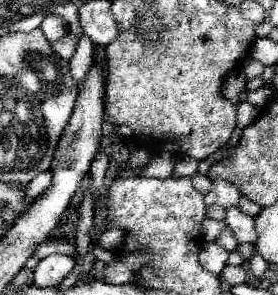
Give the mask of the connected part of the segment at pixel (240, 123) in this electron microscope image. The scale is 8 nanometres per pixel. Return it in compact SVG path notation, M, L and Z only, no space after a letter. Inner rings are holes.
M241 102L237 106L237 127L245 129L251 121L255 121L259 115L257 107L248 104L248 102Z

